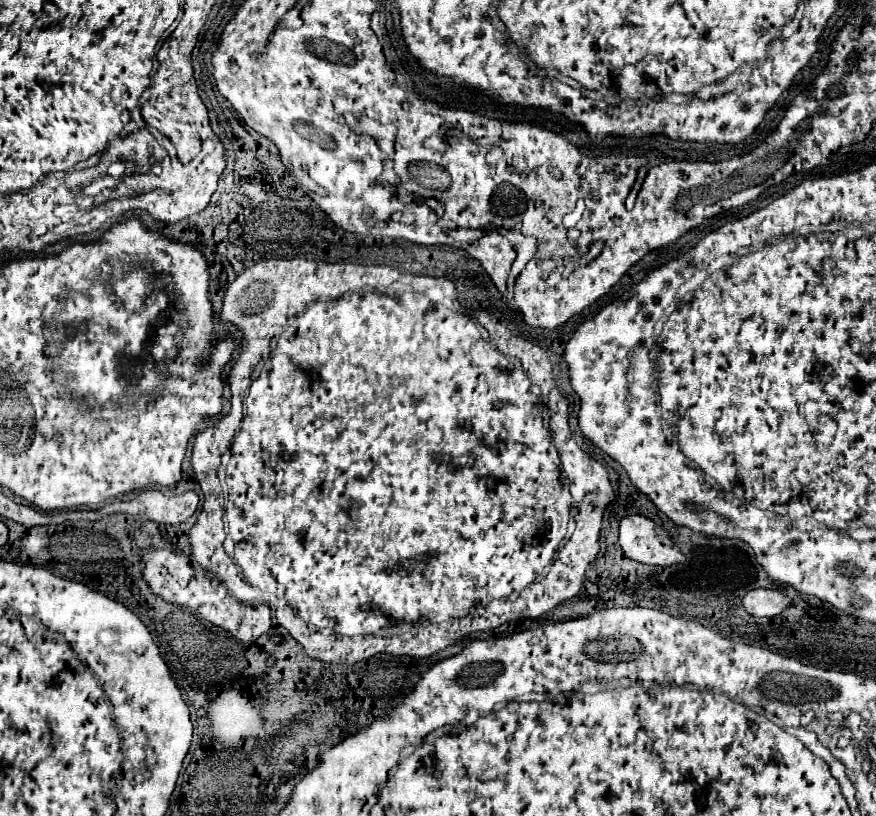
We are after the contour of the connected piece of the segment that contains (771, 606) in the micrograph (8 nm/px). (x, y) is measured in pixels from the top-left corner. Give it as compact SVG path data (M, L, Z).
M752 589L742 599L742 605L750 615L768 617L768 619L780 615L792 603L794 601L788 595L780 591L772 591L772 589Z

